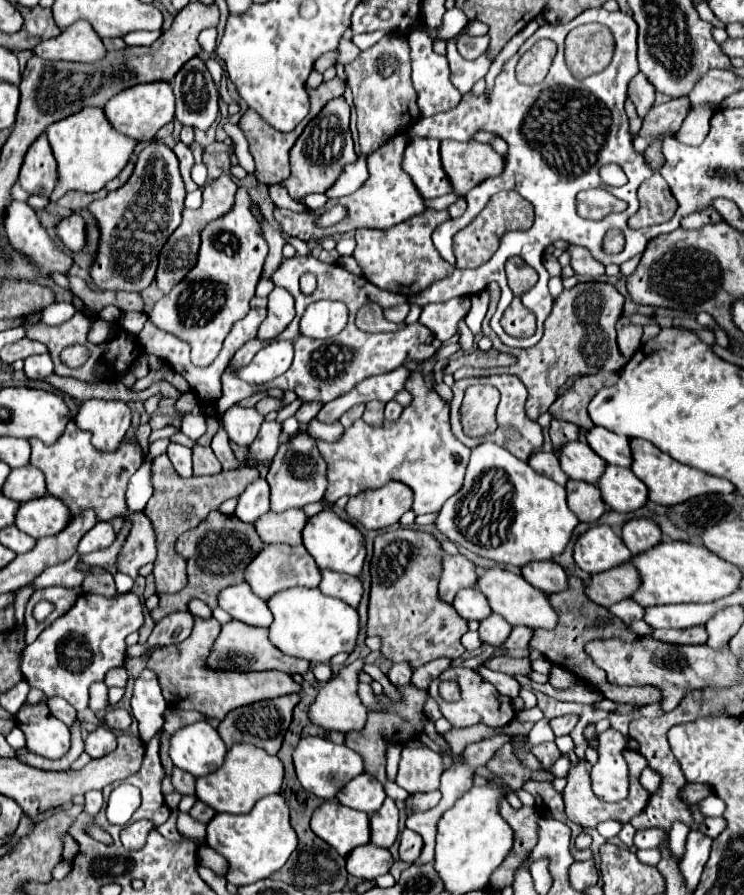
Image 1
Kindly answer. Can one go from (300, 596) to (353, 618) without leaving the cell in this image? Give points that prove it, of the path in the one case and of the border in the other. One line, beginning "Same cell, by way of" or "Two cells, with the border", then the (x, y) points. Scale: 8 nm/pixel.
Same cell, by way of (324, 619)

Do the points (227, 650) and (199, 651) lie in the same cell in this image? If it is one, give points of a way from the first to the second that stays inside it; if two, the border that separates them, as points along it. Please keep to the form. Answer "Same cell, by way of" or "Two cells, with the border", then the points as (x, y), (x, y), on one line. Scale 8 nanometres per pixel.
Two cells, with the border (222, 626), (221, 632), (211, 649), (209, 658), (206, 660), (209, 667), (212, 667), (214, 670), (252, 672), (279, 670), (291, 676)

